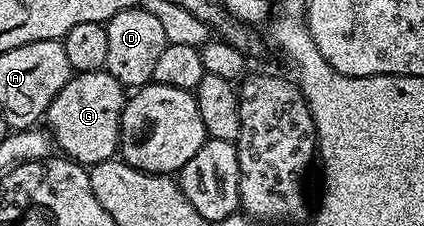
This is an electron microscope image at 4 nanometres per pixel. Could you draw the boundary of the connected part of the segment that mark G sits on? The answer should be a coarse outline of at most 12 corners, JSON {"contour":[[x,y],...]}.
{"contour":[[106,68],[76,73],[45,126],[88,168],[119,149],[128,95]]}

